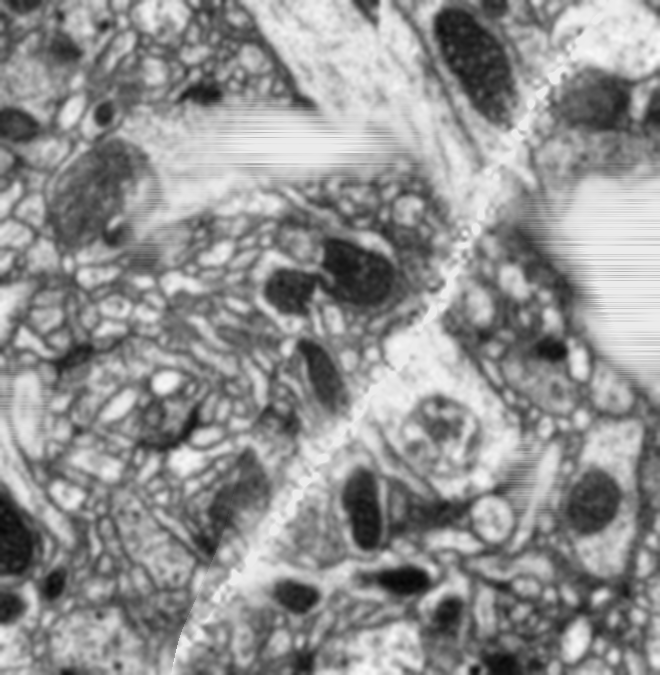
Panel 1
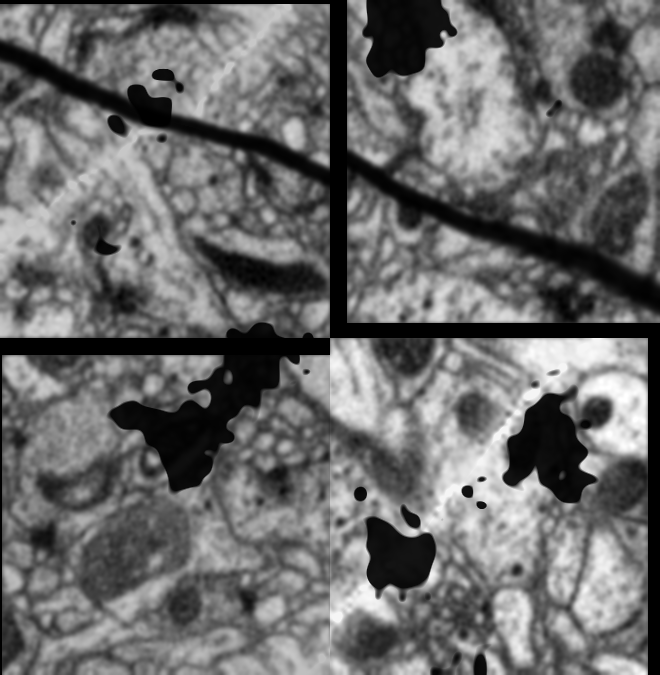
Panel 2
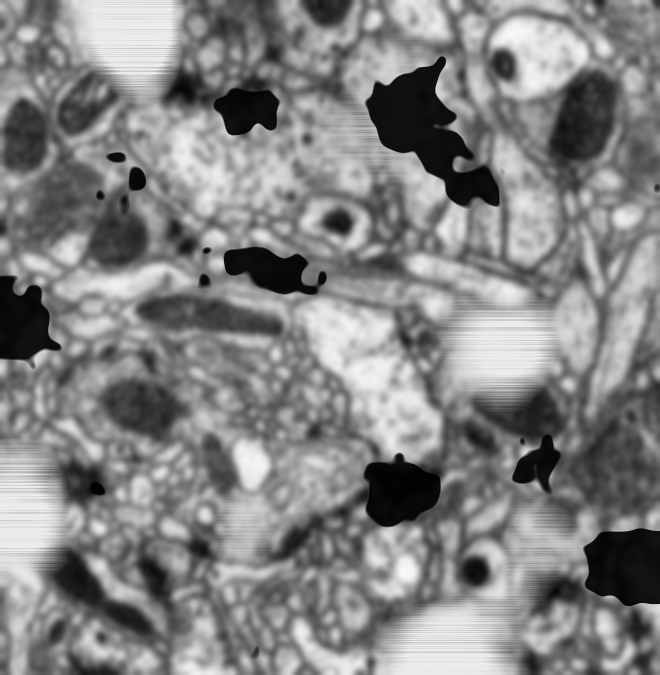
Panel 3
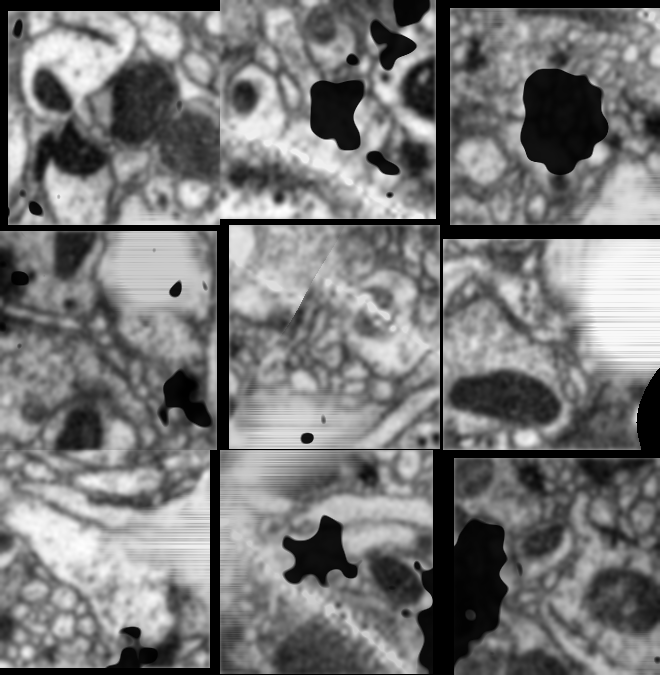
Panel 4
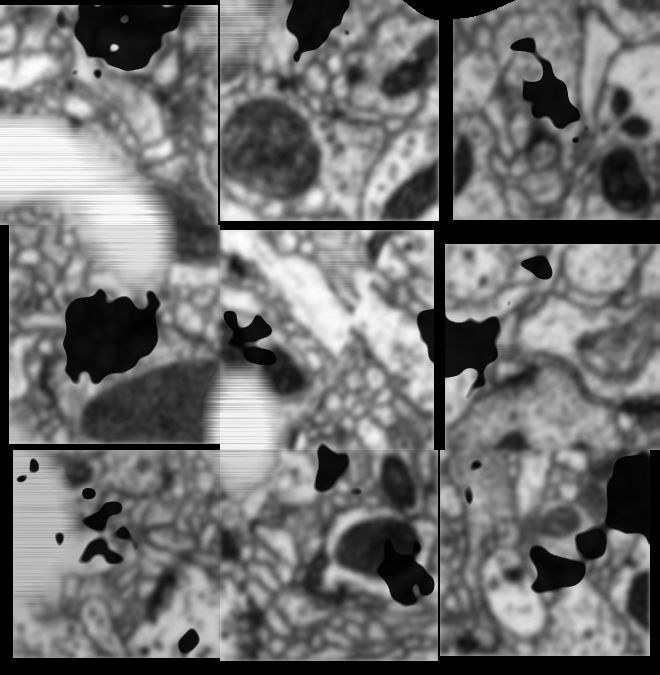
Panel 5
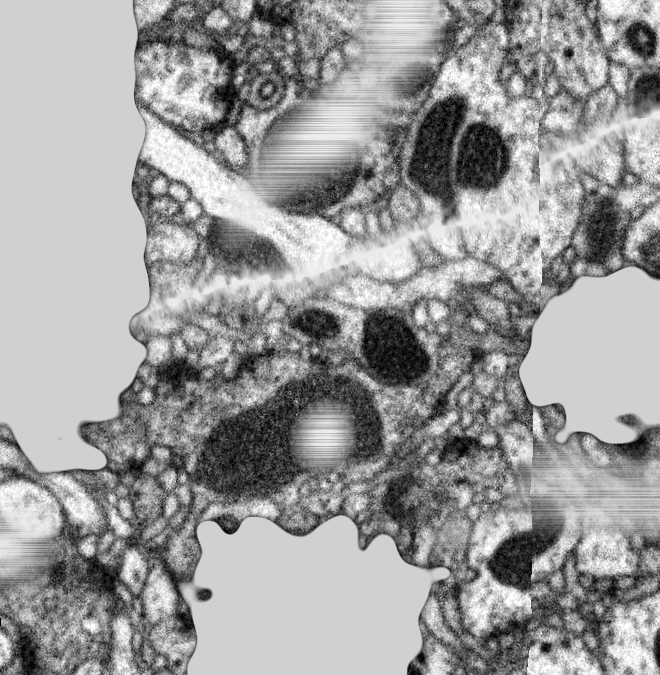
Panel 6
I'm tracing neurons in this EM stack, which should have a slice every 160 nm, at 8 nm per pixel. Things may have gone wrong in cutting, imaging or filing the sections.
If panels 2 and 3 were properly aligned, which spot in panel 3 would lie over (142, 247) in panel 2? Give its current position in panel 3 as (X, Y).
(99, 639)

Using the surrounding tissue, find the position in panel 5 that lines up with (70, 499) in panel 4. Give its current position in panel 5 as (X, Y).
(387, 287)

